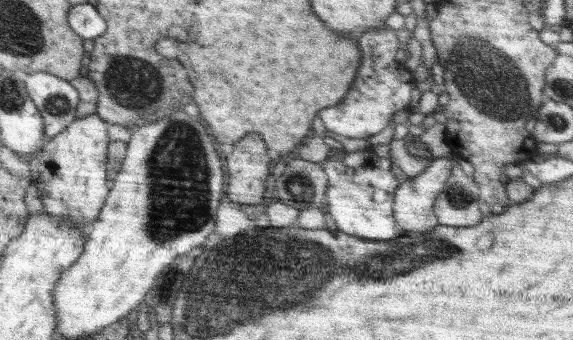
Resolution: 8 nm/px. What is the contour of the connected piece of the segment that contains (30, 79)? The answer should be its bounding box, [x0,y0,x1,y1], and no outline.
[19,72,81,139]

